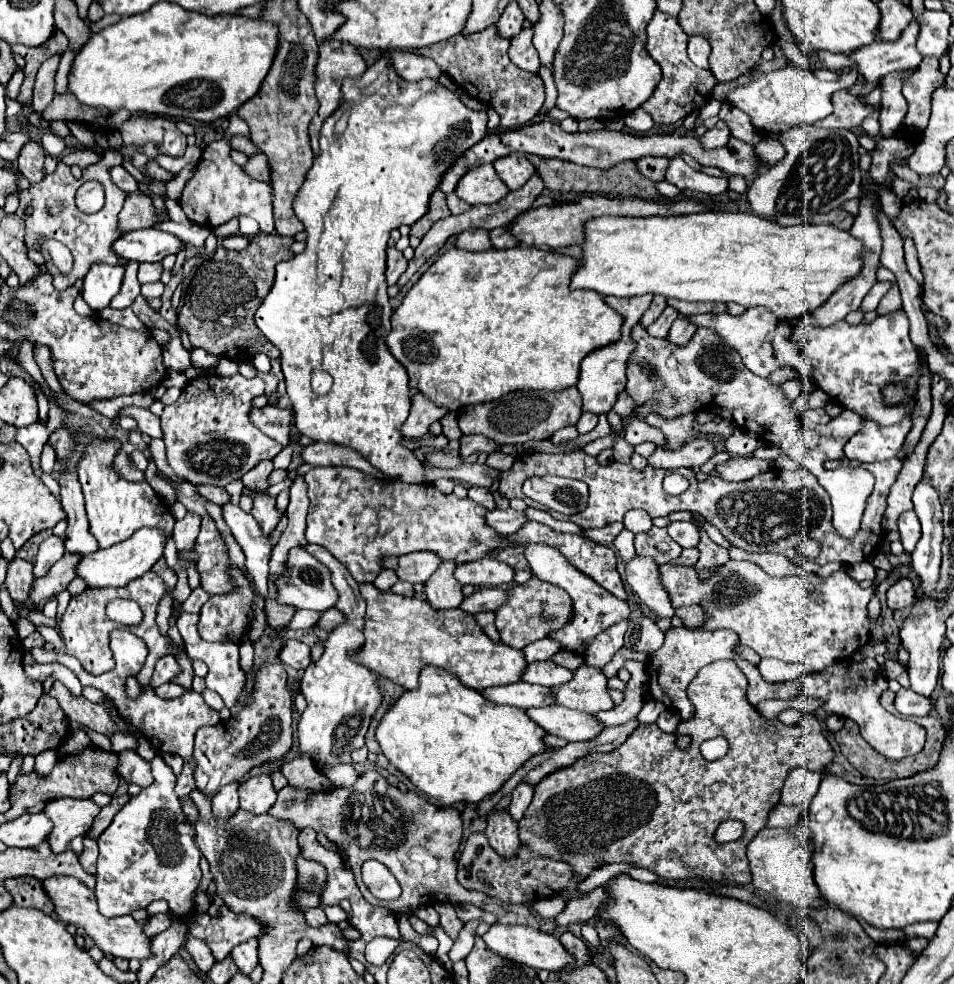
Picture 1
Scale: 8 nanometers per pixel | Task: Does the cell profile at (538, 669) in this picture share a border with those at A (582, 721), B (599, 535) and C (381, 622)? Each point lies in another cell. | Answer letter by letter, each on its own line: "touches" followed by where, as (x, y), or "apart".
A: apart
B: apart
C: touches (523, 671)

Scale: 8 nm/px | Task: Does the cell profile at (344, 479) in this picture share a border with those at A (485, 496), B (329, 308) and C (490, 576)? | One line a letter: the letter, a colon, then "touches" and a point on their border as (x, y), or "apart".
A: touches (478, 503)
B: touches (402, 482)
C: touches (473, 559)

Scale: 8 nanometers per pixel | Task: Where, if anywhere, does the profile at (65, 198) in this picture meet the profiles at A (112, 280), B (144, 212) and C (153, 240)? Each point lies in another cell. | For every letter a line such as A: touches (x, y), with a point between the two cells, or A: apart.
A: touches (102, 263)
B: touches (118, 214)
C: touches (114, 251)

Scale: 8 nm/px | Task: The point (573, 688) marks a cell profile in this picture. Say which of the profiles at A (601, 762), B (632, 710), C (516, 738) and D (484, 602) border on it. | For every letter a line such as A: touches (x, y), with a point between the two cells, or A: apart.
A: apart
B: touches (604, 710)
C: apart
D: apart

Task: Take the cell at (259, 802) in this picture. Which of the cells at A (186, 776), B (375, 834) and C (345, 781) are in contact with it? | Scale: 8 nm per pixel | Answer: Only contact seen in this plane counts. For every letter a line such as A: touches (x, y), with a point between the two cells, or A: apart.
A: apart
B: touches (274, 802)
C: apart

